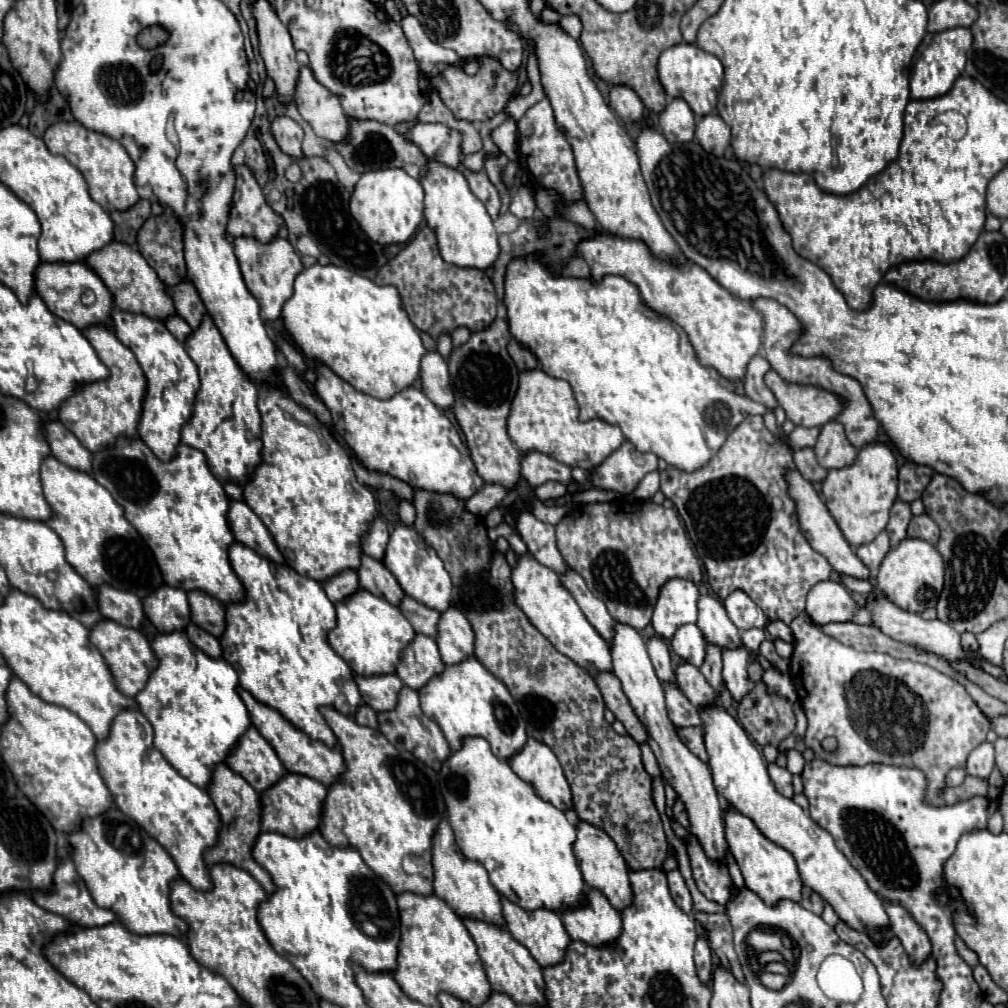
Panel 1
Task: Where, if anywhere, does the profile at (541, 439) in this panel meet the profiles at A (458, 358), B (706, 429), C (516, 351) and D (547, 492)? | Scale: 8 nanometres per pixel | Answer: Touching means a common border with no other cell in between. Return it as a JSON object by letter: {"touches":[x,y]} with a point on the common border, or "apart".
{"A":{"touches":[508,416]},"B":{"touches":[578,403]},"C":{"touches":[529,369]},"D":"apart"}

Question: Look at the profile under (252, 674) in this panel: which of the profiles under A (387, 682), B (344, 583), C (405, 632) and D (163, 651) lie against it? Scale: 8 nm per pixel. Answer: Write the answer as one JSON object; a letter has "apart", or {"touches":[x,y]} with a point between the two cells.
{"A":{"touches":[358,688]},"B":{"touches":[327,595]},"C":{"touches":[332,647]},"D":{"touches":[233,668]}}

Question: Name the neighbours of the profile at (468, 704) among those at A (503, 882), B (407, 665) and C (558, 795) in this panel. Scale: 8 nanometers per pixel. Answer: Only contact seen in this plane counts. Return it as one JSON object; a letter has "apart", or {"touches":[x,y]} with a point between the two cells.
{"A":{"touches":[489,746]},"B":{"touches":[432,678]},"C":{"touches":[519,751]}}

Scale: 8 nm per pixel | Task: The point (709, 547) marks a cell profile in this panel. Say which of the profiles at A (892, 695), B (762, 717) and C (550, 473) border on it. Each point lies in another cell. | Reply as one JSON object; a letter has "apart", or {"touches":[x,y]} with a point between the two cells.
{"A":{"touches":[796,617]},"B":"apart","C":"apart"}

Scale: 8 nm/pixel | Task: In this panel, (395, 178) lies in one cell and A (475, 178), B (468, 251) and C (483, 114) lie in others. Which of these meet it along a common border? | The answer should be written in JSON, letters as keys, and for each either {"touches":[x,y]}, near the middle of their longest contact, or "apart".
{"A":"apart","B":{"touches":[423,201]},"C":"apart"}

